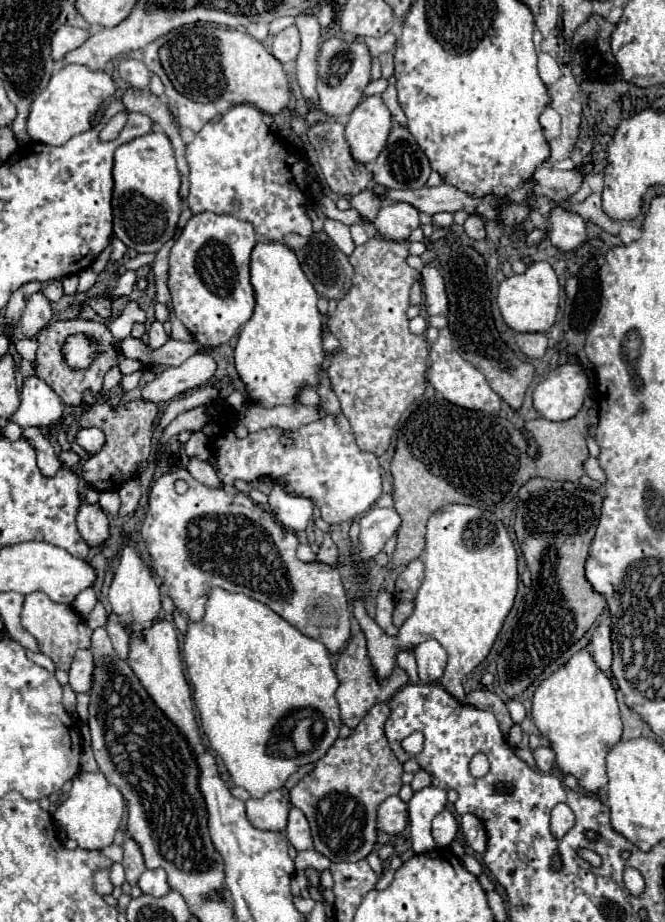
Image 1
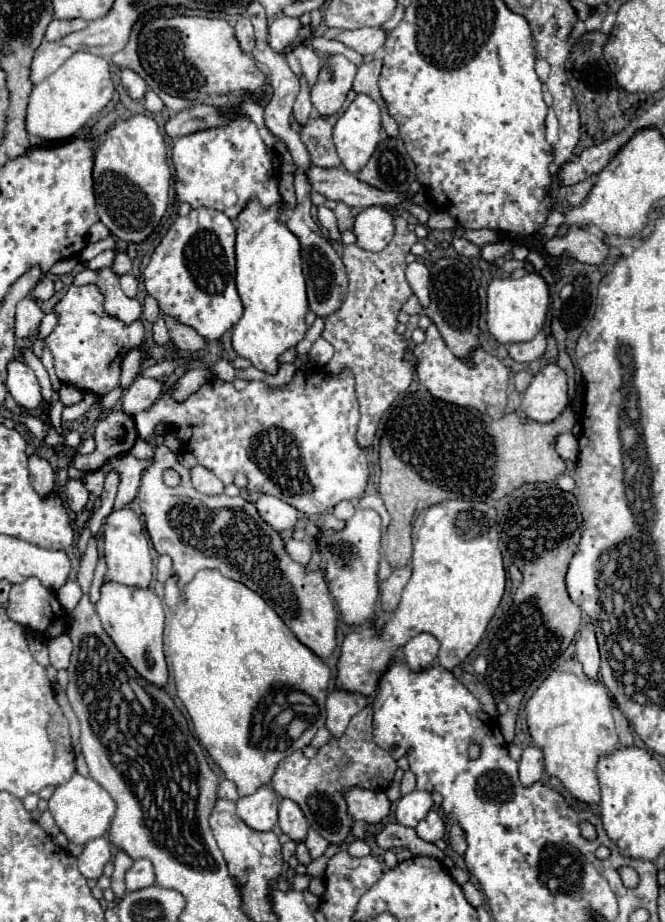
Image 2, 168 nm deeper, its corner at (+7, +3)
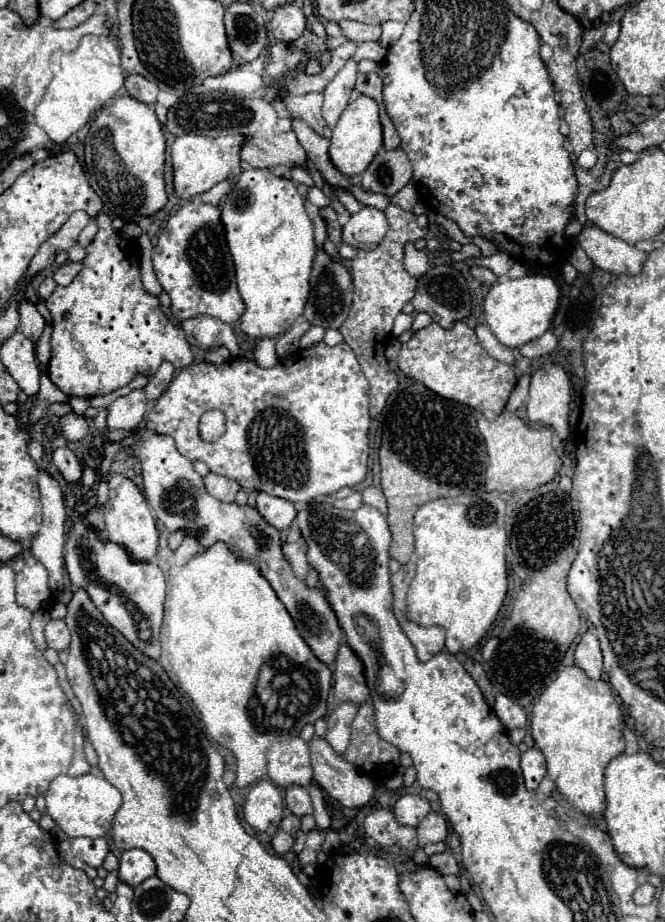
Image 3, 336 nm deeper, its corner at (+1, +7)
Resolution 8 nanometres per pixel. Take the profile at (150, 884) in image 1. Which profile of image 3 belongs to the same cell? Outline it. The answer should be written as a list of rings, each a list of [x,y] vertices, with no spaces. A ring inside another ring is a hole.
[[[143,849],[123,851],[119,859],[119,879],[131,887],[143,883],[147,877],[155,875],[155,861]]]

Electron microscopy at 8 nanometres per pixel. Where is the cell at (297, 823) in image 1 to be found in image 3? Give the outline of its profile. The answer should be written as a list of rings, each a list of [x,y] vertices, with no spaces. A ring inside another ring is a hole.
[[[299,785],[287,787],[287,791],[285,791],[285,805],[297,817],[303,817],[303,815],[311,815],[313,813],[311,797],[309,797],[307,789],[305,787],[299,787]]]

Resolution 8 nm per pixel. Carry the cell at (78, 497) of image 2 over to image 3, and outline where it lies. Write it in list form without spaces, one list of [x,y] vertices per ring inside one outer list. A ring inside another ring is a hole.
[[[59,447],[53,451],[53,463],[55,467],[59,469],[59,473],[63,475],[65,481],[69,483],[75,483],[81,479],[81,473],[83,473],[83,467],[79,463],[79,459],[75,457],[75,453],[69,449],[69,447]]]

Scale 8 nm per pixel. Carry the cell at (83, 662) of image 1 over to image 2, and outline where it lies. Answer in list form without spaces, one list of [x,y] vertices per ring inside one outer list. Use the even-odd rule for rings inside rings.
[[[61,635],[61,637],[49,639],[47,647],[49,647],[51,665],[57,671],[67,669],[67,663],[71,663],[71,639],[69,639],[69,635]]]

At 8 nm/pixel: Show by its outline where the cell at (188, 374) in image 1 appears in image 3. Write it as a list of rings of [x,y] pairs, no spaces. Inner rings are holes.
[[[143,389],[131,391],[129,395],[115,399],[107,407],[107,427],[133,431],[141,423],[143,415],[145,415],[145,407],[147,407],[147,397],[145,397]]]

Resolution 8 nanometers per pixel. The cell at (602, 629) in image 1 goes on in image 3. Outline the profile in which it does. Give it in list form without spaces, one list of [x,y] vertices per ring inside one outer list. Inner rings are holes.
[[[587,631],[577,649],[575,649],[575,665],[579,665],[585,675],[589,675],[591,679],[601,679],[603,675],[603,655],[599,649],[599,639],[595,637],[593,631]]]

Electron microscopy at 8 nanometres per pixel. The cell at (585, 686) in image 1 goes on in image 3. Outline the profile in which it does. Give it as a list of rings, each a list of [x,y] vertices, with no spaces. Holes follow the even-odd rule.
[[[577,665],[563,669],[533,705],[531,735],[547,759],[547,775],[553,779],[557,791],[577,811],[601,815],[605,811],[603,771],[625,749],[623,711],[611,685],[603,679],[589,679]]]

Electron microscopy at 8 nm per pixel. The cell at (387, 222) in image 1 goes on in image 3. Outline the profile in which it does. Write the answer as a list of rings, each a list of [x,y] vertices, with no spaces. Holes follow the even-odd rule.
[[[363,207],[359,213],[351,215],[347,225],[343,227],[343,243],[355,249],[369,249],[377,247],[377,243],[387,233],[387,217],[383,211],[375,207]]]

